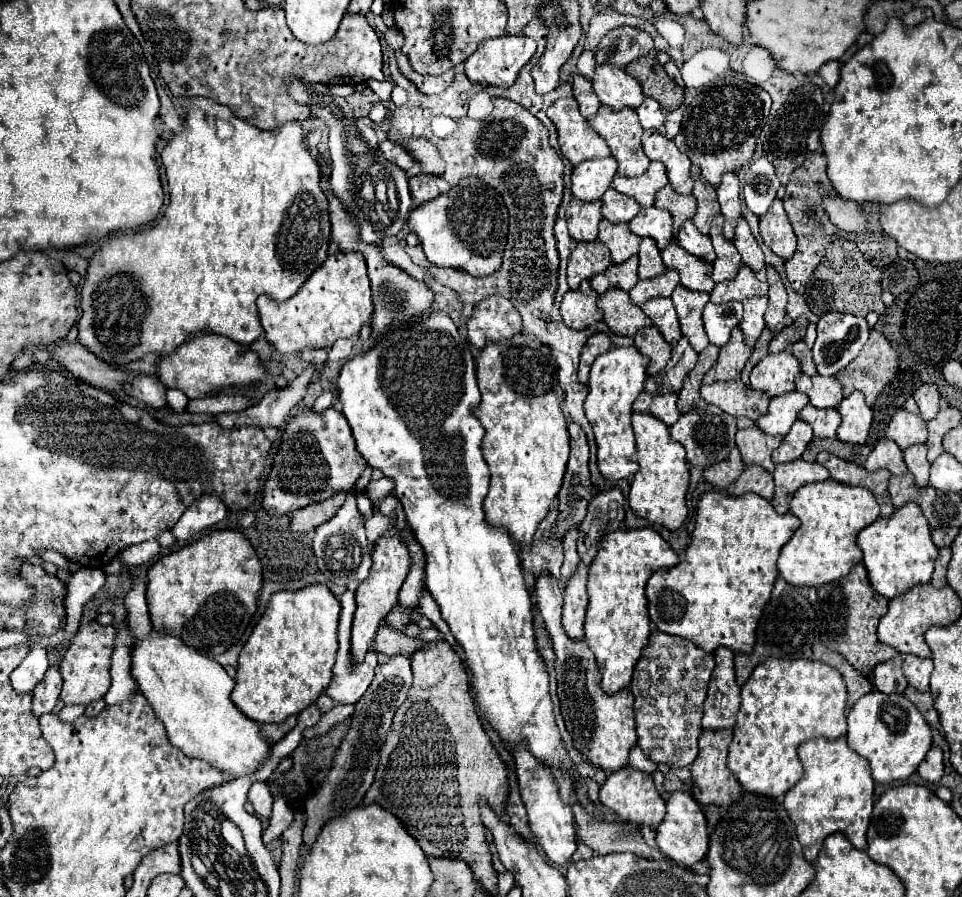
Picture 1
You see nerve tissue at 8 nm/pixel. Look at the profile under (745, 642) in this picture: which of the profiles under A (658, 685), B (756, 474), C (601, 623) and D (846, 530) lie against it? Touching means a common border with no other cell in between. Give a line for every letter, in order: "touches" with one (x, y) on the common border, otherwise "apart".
A: touches (683, 638)
B: touches (749, 492)
C: touches (645, 590)
D: touches (794, 531)

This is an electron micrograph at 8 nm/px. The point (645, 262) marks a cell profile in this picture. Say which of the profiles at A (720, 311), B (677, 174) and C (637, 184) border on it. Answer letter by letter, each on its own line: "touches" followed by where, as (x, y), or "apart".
A: apart
B: apart
C: apart

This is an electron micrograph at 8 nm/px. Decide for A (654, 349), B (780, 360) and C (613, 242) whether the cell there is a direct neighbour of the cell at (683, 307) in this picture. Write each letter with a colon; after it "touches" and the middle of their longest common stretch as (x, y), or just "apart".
A: apart
B: apart
C: apart

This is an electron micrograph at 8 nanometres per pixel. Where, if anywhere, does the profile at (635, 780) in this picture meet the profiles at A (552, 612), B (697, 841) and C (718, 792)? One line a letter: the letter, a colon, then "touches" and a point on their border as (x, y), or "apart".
A: touches (617, 770)
B: touches (664, 815)
C: apart

